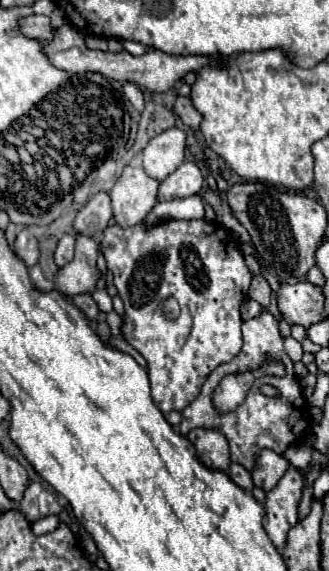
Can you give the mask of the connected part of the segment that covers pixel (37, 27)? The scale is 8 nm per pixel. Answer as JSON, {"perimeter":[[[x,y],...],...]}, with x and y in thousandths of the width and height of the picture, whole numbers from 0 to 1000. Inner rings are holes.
{"perimeter":[[[85,28],[61,35],[61,53],[67,60],[79,60],[85,67],[109,67],[109,70],[152,70],[164,67],[164,49],[152,46],[152,32],[146,28]]]}

